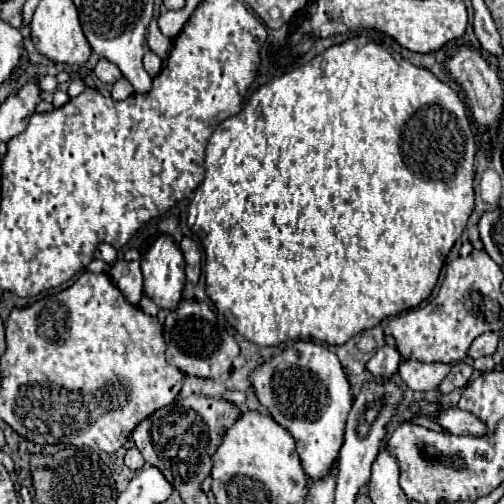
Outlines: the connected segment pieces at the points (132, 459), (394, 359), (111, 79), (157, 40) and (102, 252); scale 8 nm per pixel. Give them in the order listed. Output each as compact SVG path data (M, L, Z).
M131 447L129 451L127 451L127 455L125 455L125 465L129 467L129 469L133 469L133 471L137 471L137 469L141 469L143 467L143 456L139 453L139 449L137 447Z
M381 347L373 353L373 357L367 361L365 369L373 375L373 377L393 377L399 369L399 361L401 361L401 355L395 347Z
M99 59L99 63L95 65L93 73L99 77L101 83L109 83L109 85L113 85L115 81L119 81L119 79L123 77L123 73L119 71L119 67L113 65L113 63L107 61L107 59Z
M153 17L151 23L149 23L149 39L147 39L147 43L149 43L149 49L155 51L165 63L167 61L167 53L171 49L171 39L161 35L161 31L157 27L157 17Z
M101 243L101 245L97 247L97 251L95 251L95 257L101 259L101 261L105 261L105 263L113 263L113 261L117 259L117 251L115 251L111 245Z

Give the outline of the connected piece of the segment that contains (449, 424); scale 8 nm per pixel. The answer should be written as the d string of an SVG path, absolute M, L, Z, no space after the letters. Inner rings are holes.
M457 407L445 409L437 421L453 435L475 435L475 437L479 437L479 435L487 433L487 427L483 427L483 423L479 423L479 419L475 419L475 415L471 415L469 411L459 411Z

